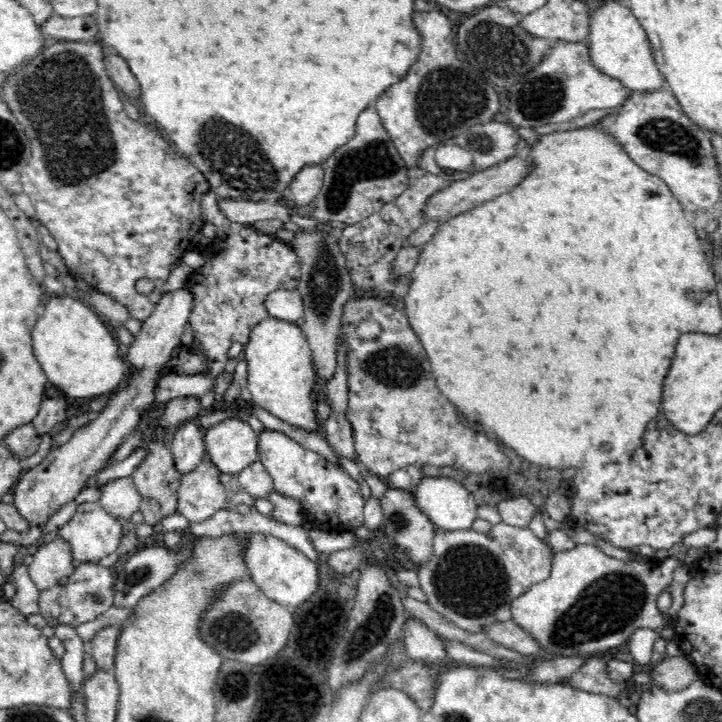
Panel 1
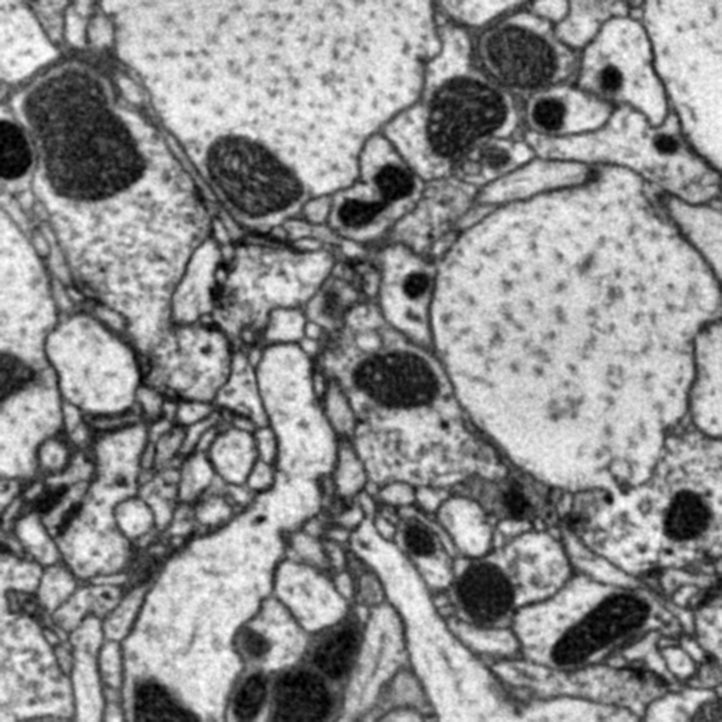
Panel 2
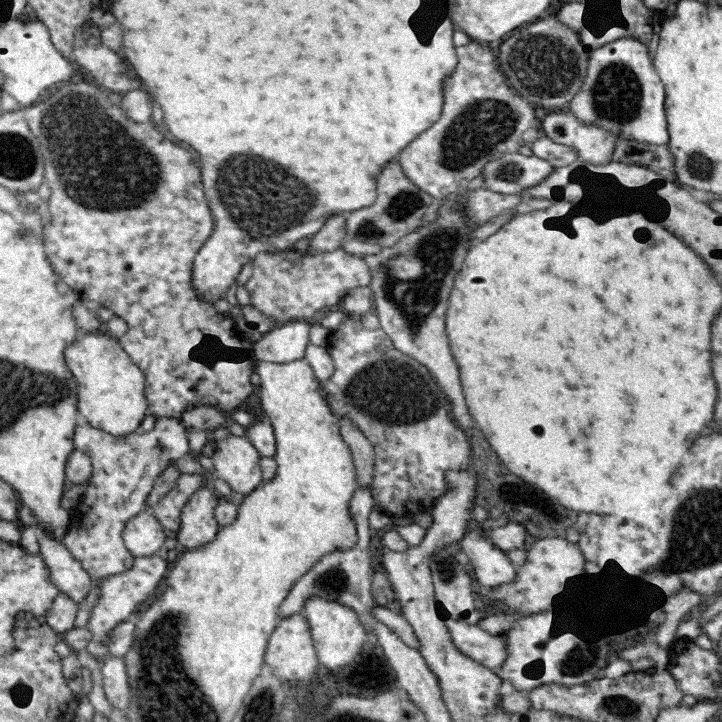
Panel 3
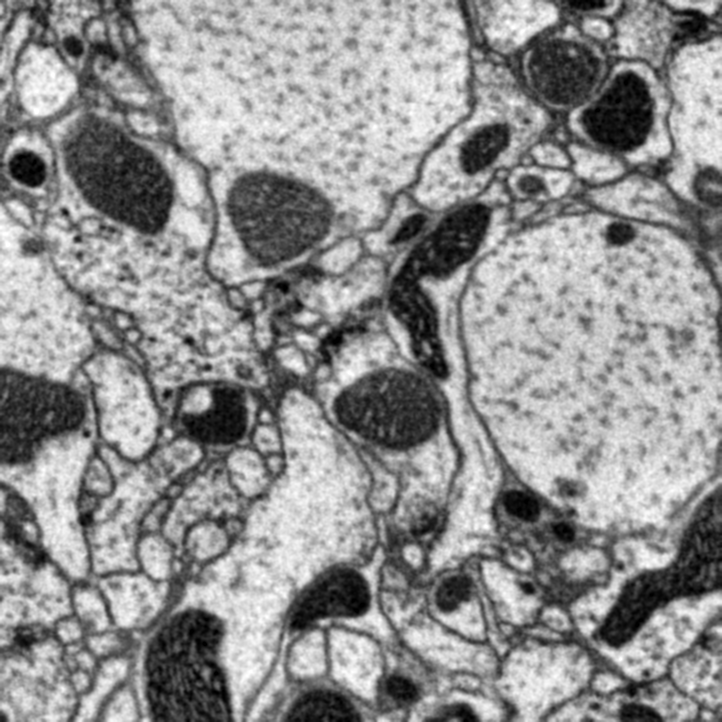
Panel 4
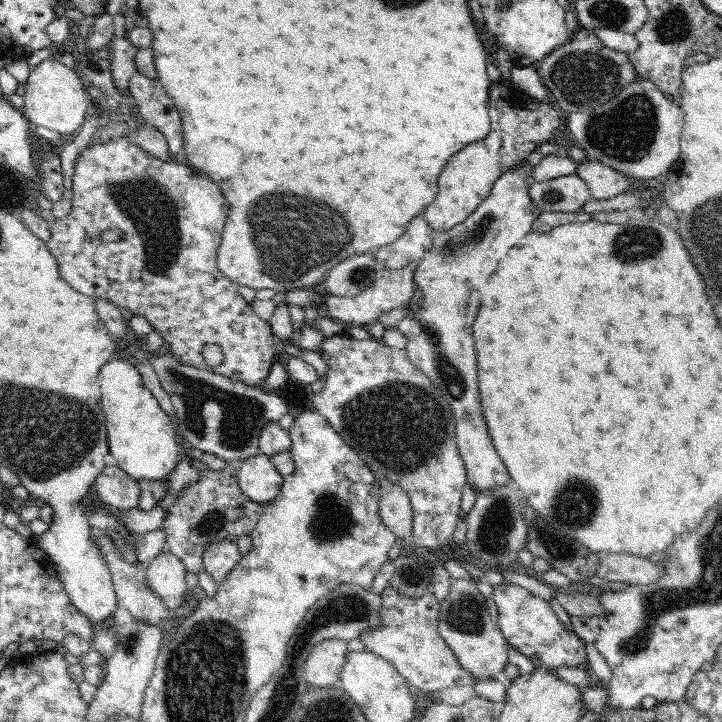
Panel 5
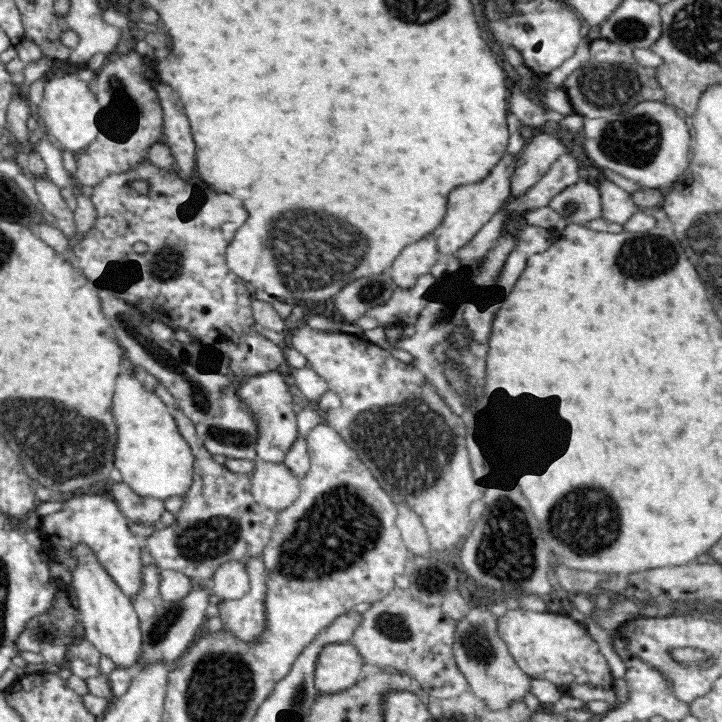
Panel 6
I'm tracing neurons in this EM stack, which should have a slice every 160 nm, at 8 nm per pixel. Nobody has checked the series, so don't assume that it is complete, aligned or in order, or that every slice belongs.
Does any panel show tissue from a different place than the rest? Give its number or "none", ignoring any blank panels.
none

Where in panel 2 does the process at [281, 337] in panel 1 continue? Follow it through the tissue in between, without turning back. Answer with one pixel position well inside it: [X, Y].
[179, 662]

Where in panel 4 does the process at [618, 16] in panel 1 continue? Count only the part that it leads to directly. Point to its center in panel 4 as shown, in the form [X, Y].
[628, 117]

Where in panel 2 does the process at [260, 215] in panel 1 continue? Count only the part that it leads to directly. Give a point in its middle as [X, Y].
[408, 283]

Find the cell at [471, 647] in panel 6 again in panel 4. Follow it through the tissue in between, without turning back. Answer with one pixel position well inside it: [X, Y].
[453, 600]

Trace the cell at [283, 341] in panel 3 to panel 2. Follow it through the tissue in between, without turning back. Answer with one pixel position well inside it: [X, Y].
[286, 326]

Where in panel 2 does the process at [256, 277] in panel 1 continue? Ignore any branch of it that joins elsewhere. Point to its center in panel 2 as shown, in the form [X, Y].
[267, 273]

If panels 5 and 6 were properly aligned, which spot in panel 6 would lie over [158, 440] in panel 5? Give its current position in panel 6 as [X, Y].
[158, 440]

